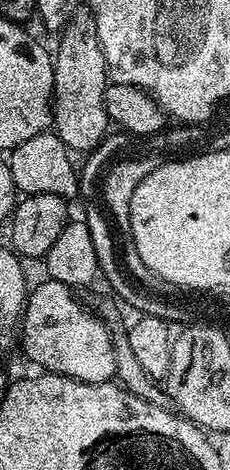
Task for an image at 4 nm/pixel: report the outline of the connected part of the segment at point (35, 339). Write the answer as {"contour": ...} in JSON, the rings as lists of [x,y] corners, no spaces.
{"contour":[[[43,280],[31,287],[28,301],[24,303],[22,334],[24,354],[40,366],[41,371],[61,374],[79,382],[110,382],[116,378],[114,344],[108,327],[75,298],[73,287]]]}

